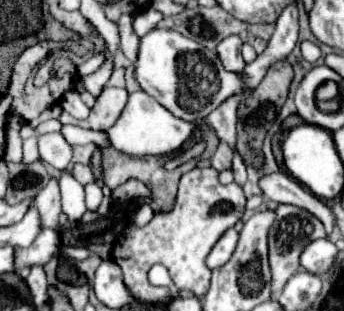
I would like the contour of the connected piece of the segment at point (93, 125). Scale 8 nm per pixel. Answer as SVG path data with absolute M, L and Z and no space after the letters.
M106 87L102 91L102 95L96 99L96 105L94 105L90 117L80 125L88 127L88 129L106 131L118 121L118 117L120 117L126 103L128 103L128 91L126 89Z

